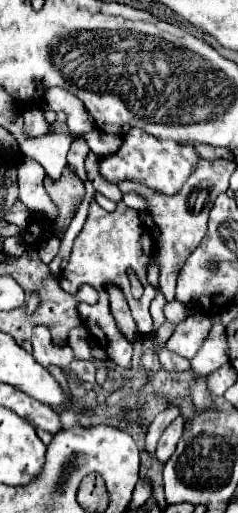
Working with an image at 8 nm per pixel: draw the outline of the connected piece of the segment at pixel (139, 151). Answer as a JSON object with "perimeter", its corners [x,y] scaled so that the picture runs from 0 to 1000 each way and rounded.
{"perimeter":[[[563,248],[513,267],[513,283],[487,298],[420,306],[412,329],[420,329],[420,341],[479,361],[504,361],[513,353],[563,353],[681,380],[739,380],[739,372],[756,372],[765,361],[782,357],[790,341],[807,341],[807,333],[824,329],[832,314],[840,314],[840,302],[824,287],[756,283],[739,275],[681,275]]]}

